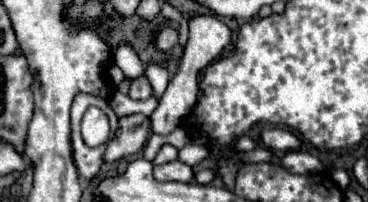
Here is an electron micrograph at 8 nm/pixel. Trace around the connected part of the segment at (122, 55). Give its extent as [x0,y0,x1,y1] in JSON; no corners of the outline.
[114,43,144,79]

